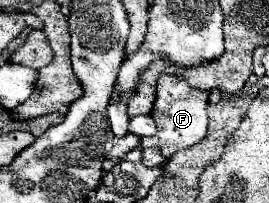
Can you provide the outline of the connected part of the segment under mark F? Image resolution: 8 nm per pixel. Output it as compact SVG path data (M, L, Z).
M162 76L158 80L158 92L156 92L156 102L152 110L152 118L156 122L156 134L142 138L142 148L156 146L166 158L170 158L178 150L186 150L202 142L208 134L206 106L208 106L208 92L200 92L184 84L184 80L176 80L174 76Z

